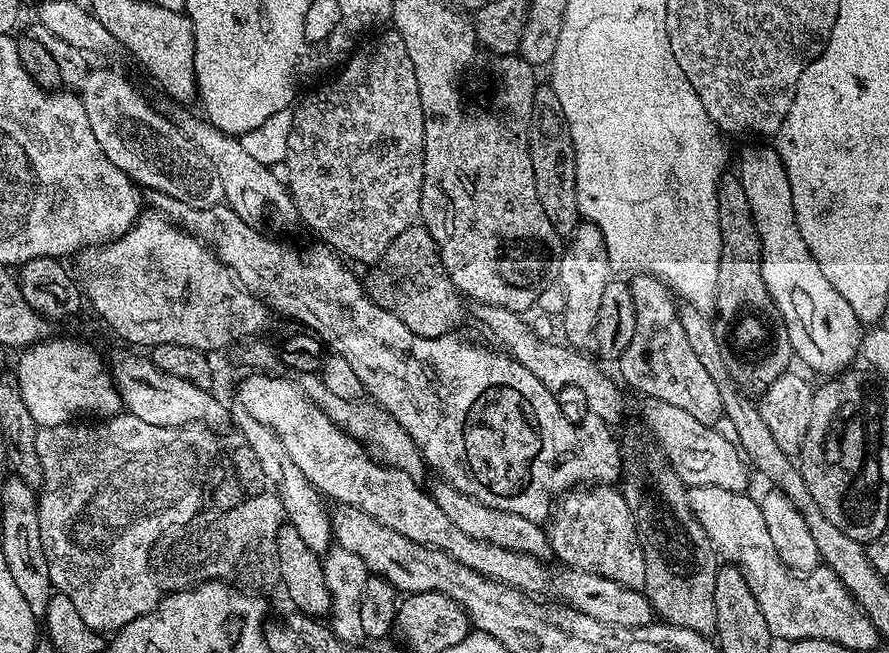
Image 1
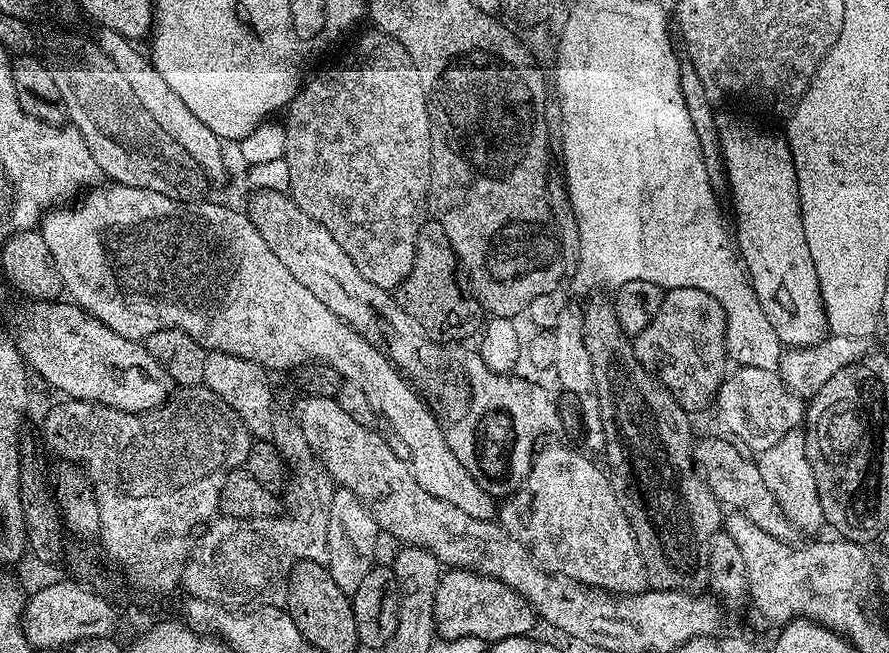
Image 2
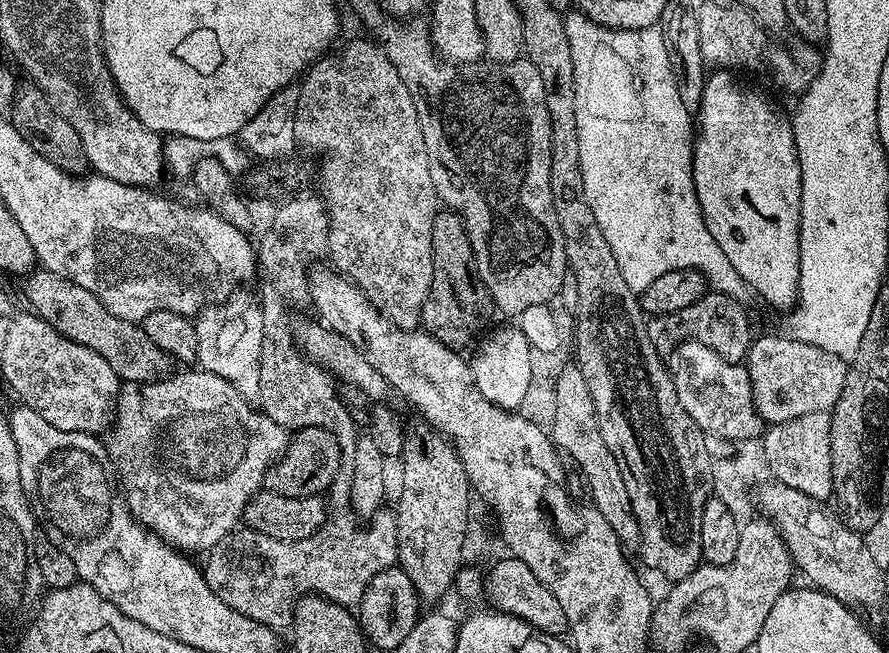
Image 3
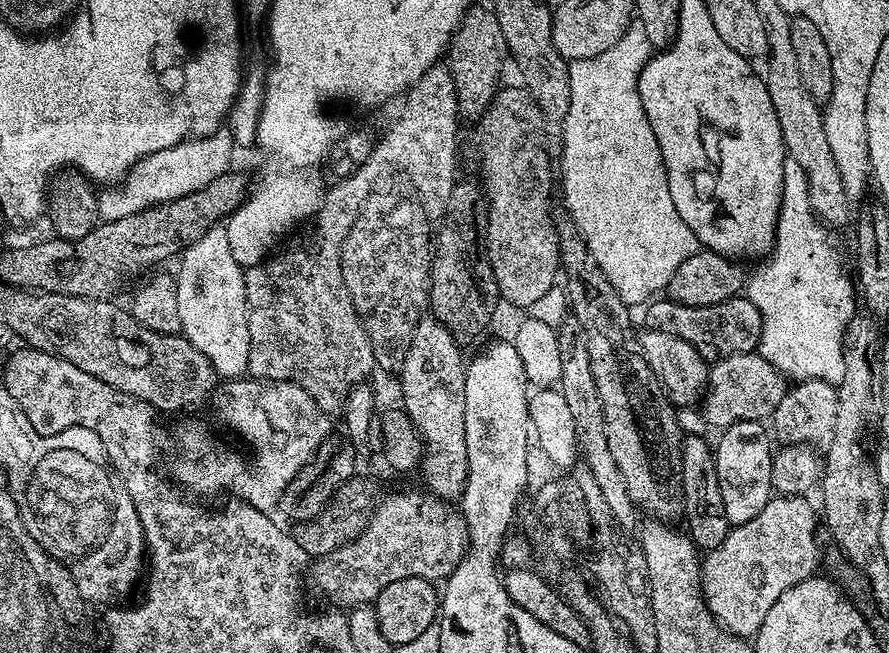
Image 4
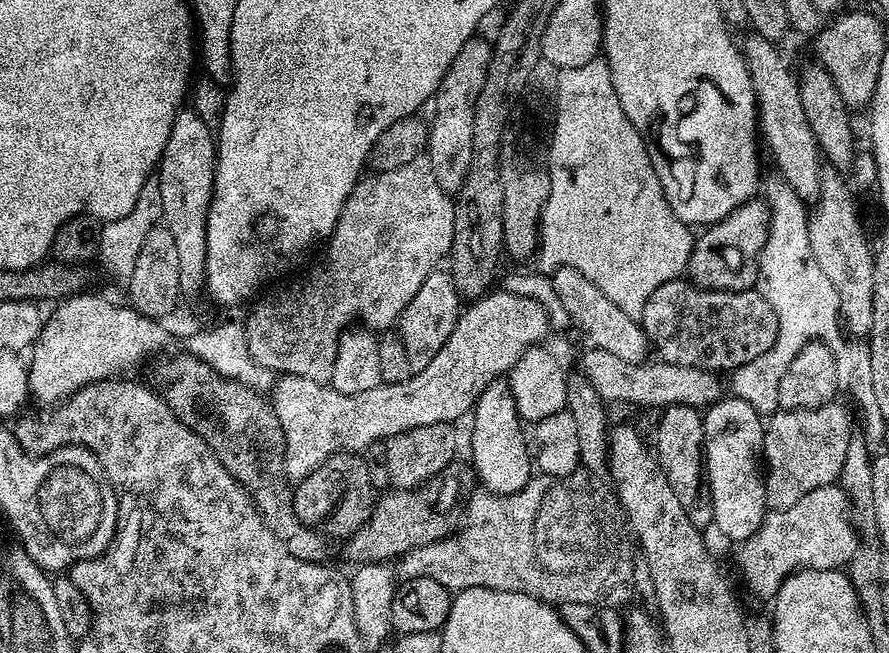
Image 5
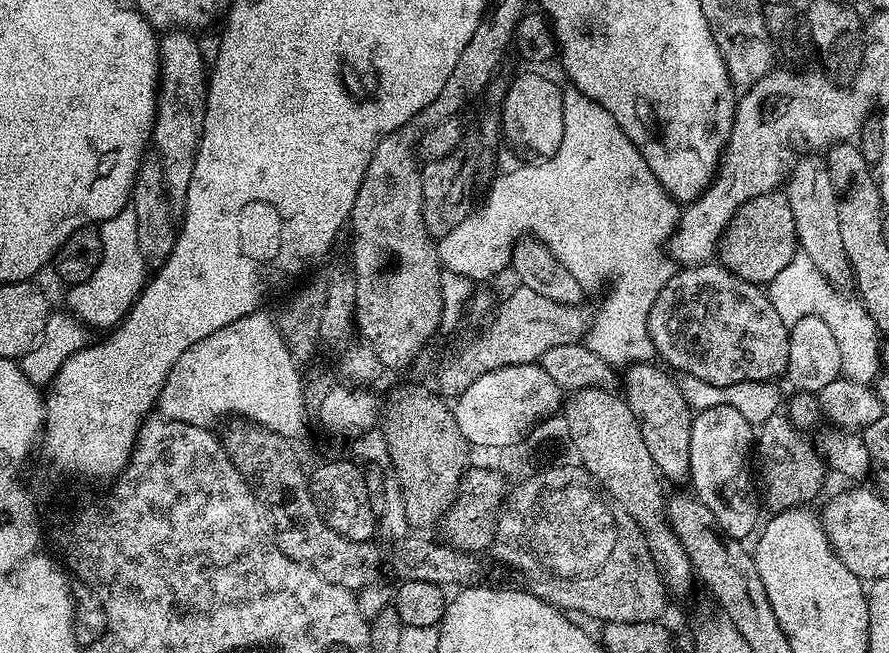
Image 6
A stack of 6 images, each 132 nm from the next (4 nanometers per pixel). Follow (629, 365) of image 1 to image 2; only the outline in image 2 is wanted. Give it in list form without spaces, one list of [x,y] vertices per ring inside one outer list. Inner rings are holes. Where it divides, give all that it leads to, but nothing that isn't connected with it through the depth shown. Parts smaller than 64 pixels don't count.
[[[670,288],[665,291],[664,301],[659,308],[651,313],[646,330],[642,330],[634,338],[636,357],[638,362],[642,362],[644,369],[651,372],[668,389],[670,395],[684,407],[685,412],[695,414],[715,401],[716,391],[726,379],[725,330],[724,311],[718,306],[718,302],[714,302],[714,298],[710,298],[710,294],[706,294],[706,290]]]

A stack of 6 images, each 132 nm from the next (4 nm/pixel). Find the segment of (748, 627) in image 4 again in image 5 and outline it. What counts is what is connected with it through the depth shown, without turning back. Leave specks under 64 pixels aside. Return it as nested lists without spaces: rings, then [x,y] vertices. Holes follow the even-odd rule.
[[[839,483],[818,486],[818,490],[810,490],[803,498],[798,498],[794,506],[781,512],[769,511],[764,517],[762,526],[750,538],[739,541],[736,552],[736,568],[744,579],[744,584],[760,600],[771,601],[776,592],[784,584],[787,576],[805,568],[834,572],[847,569],[855,558],[862,541],[856,537],[856,528],[852,525],[852,516],[848,513],[850,501]]]

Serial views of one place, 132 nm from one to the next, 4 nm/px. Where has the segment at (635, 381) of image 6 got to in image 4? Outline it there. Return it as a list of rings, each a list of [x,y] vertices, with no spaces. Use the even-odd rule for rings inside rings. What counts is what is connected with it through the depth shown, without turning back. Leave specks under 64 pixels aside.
[[[685,435],[680,445],[680,453],[684,487],[682,520],[683,523],[688,523],[687,535],[692,537],[693,544],[700,550],[722,546],[730,525],[726,518],[726,506],[722,506],[722,486],[718,486],[718,470],[713,445],[707,444],[700,436]]]

